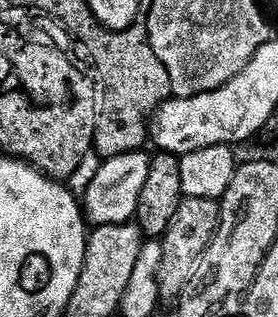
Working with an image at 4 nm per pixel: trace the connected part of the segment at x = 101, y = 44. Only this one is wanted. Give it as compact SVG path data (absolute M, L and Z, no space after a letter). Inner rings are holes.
M135 24L118 33L95 29L84 35L82 42L94 61L92 78L100 91L93 153L105 160L145 147L145 142L148 142L147 123L154 111L171 97L171 93L168 68L160 64L145 25Z

